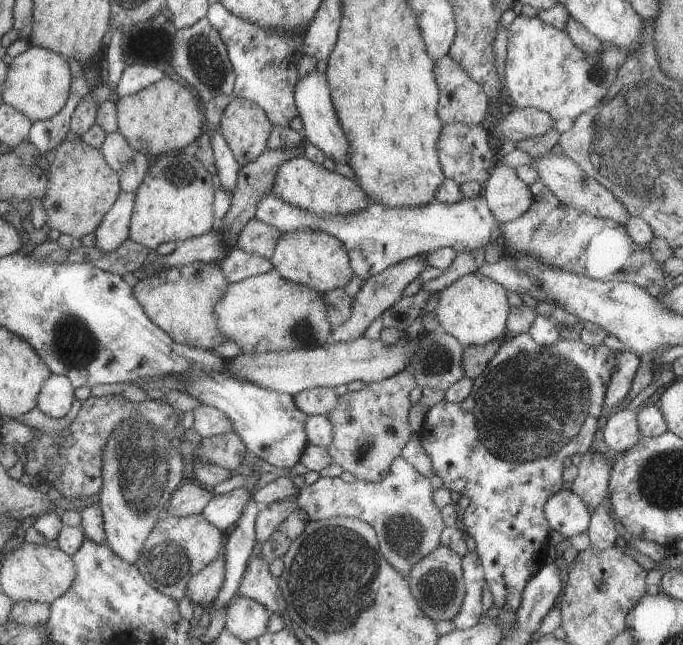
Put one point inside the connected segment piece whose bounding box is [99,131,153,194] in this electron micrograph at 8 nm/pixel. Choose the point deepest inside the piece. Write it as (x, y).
(131, 166)

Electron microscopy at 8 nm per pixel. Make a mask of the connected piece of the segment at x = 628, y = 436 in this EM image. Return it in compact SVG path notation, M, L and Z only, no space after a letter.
M620 409L609 415L603 436L610 455L626 452L643 437L637 420L637 410Z

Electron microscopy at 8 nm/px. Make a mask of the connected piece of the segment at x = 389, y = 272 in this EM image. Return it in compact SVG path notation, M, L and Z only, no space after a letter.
M426 252L420 254L420 256L412 256L412 258L402 260L398 262L398 264L388 267L380 274L367 278L354 298L352 316L348 318L348 322L333 328L333 340L349 342L350 340L356 340L356 338L363 336L366 328L368 328L376 318L381 316L381 314L387 308L390 308L397 300L402 298L404 288L406 288L410 282L418 278L425 268L428 268L428 264L426 264L426 256L428 256L428 253Z

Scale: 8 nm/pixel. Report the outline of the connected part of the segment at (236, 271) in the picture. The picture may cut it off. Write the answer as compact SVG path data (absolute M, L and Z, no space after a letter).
M232 247L230 256L226 256L220 264L224 276L229 283L240 282L245 278L250 278L259 274L264 274L273 269L271 260L258 256L257 254L248 254L238 247Z

